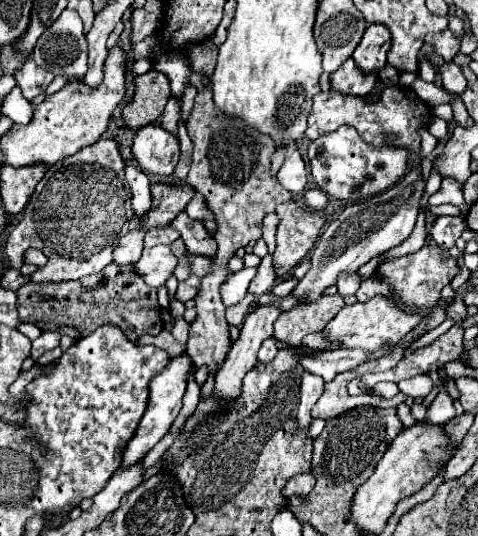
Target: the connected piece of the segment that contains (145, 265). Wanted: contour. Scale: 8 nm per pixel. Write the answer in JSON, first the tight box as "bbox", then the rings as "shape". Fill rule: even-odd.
{"bbox":[134,245,178,289],"shape":[[[154,245],[142,251],[138,263],[134,263],[134,271],[154,289],[160,289],[172,275],[178,265],[176,255],[168,245]]]}

